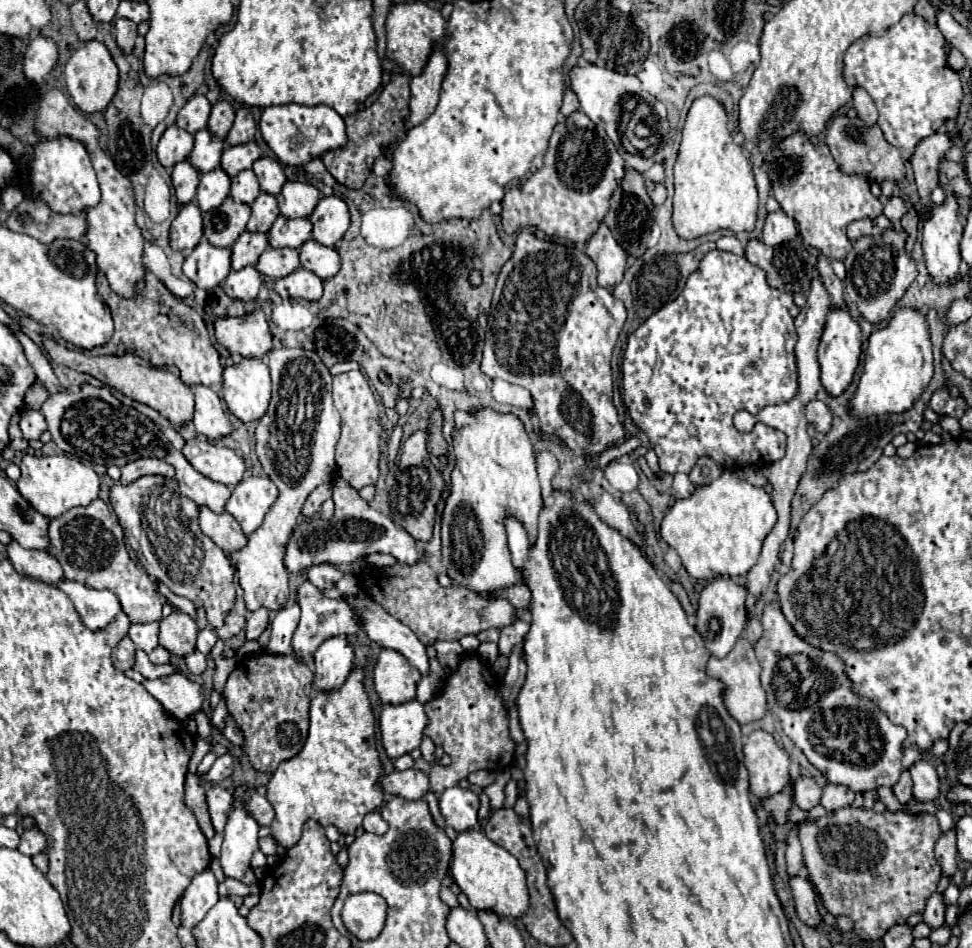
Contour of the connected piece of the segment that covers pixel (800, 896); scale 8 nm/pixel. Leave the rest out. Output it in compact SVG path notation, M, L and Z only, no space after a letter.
M791 876L789 886L791 886L791 892L793 892L795 908L797 908L801 922L805 922L809 926L817 926L821 922L821 916L817 912L815 892L813 892L813 886L809 884L809 880L805 880L801 876Z

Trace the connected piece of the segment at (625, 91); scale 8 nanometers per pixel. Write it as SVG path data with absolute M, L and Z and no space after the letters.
M579 64L573 72L571 72L571 88L575 90L579 102L581 102L581 110L595 122L595 124L603 124L607 130L607 136L613 140L613 144L619 148L621 152L621 140L619 140L619 120L621 120L621 112L623 112L623 102L627 96L639 96L643 98L653 112L659 118L661 130L667 130L667 108L653 96L649 96L647 92L641 90L641 82L637 76L623 76L619 72L613 72L609 68L601 68L595 64Z

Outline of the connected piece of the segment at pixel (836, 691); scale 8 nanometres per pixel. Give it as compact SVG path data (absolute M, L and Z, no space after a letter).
M779 598L765 604L761 624L763 636L755 644L755 654L763 668L761 684L767 692L767 702L777 702L773 710L783 732L829 782L845 784L853 792L879 786L891 788L903 770L901 758L907 730L893 724L871 700L863 700L853 692L845 664L835 652L823 652L797 636L779 608Z

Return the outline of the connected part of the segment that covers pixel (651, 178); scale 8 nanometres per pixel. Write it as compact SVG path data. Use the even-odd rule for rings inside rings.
M653 164L653 166L645 172L645 180L649 182L649 186L655 186L655 184L663 182L663 164Z

